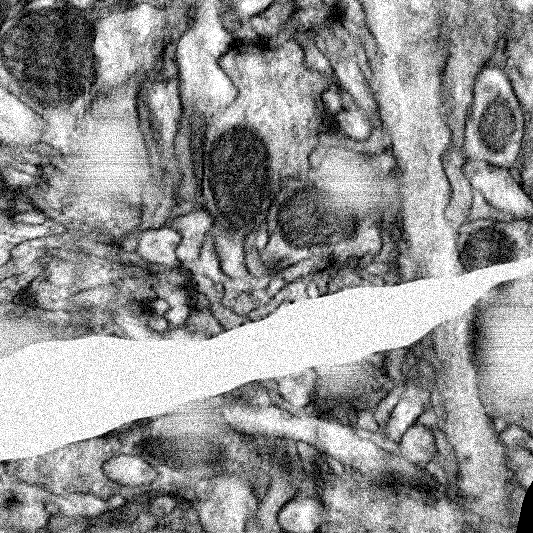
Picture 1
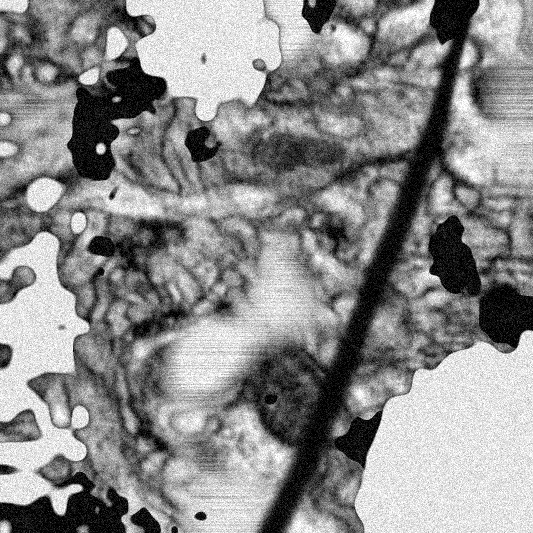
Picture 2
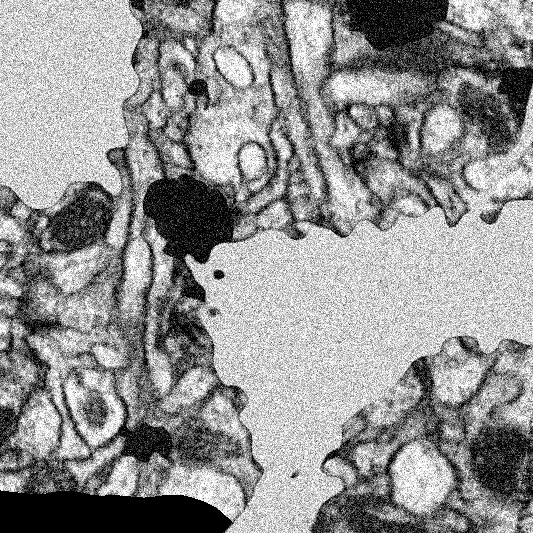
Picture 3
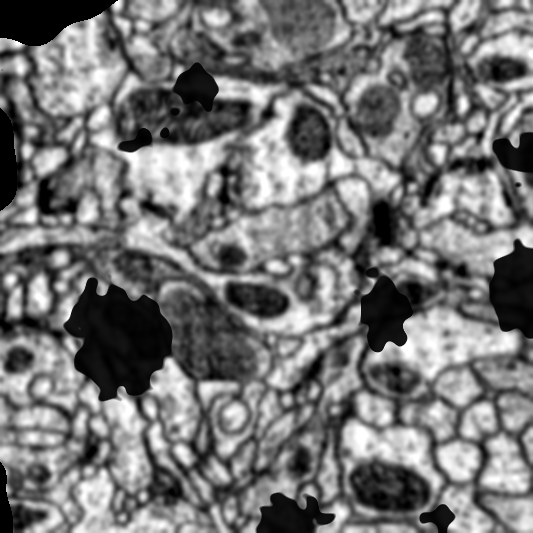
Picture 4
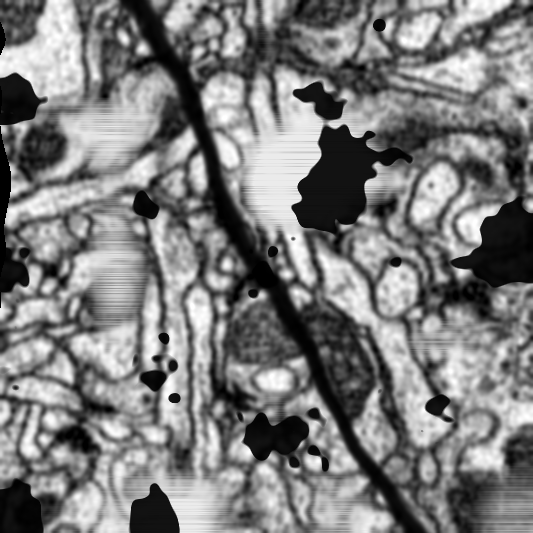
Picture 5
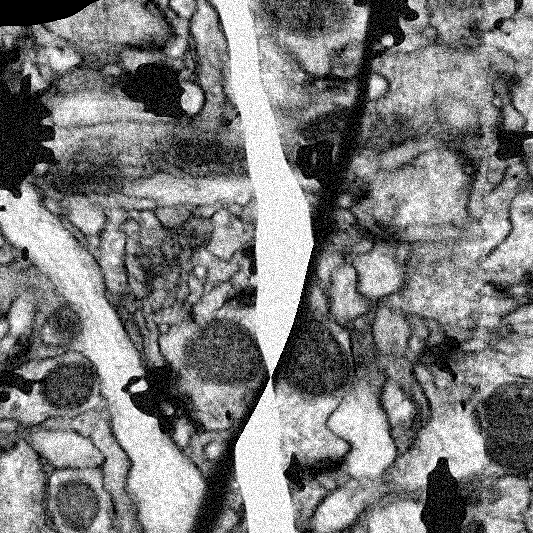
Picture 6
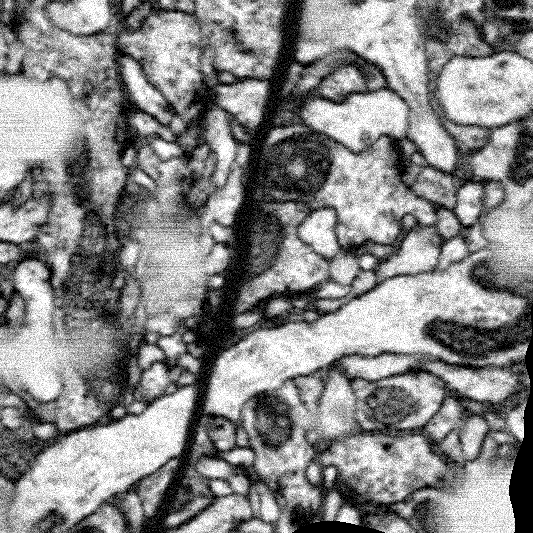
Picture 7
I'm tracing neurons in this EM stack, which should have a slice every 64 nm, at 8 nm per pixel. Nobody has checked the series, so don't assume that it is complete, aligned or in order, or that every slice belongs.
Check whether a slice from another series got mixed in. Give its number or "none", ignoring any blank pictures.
4

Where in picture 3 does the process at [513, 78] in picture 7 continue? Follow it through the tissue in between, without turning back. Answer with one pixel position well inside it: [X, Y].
[423, 476]

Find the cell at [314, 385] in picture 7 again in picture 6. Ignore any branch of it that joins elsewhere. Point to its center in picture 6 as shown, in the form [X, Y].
[86, 423]

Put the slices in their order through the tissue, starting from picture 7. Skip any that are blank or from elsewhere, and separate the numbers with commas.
7, 6, 1, 2, 5, 3

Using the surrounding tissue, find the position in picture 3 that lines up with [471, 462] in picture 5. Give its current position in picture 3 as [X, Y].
[500, 418]

